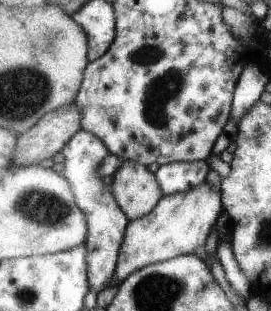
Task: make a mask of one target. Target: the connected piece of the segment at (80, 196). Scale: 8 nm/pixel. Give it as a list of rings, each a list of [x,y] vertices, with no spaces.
[[[77,131],[60,149],[63,154],[63,170],[61,175],[70,183],[74,201],[87,219],[88,231],[84,243],[86,245],[86,264],[88,265],[88,285],[95,293],[108,287],[115,276],[116,257],[123,241],[128,225],[128,217],[117,205],[110,187],[104,187],[101,177],[97,175],[97,166],[107,156],[108,148],[95,134],[88,131]]]

